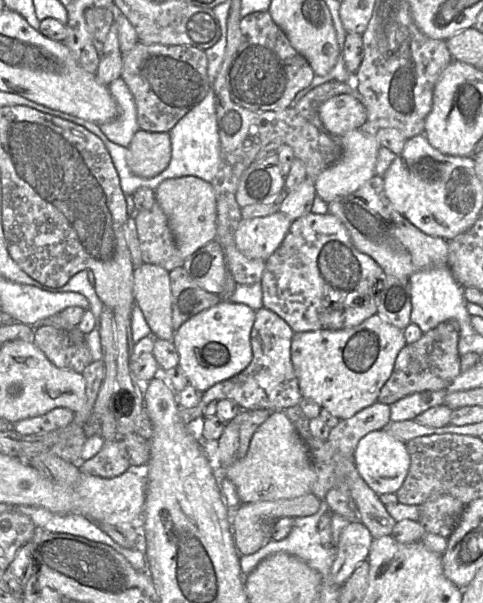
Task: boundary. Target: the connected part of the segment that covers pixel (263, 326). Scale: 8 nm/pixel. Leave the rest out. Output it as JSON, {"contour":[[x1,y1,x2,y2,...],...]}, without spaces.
{"contour":[[262,307,255,311,255,320,250,341,252,360,240,373,216,383,201,394,199,403,192,409,183,410,183,418,191,427,198,426,204,418,204,411,212,401,229,399,236,402,242,410,283,411,299,405,303,398,299,381,291,360,291,342,294,331,288,323,275,312]]}

